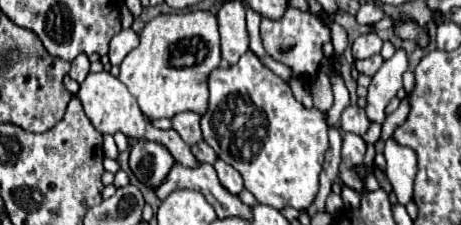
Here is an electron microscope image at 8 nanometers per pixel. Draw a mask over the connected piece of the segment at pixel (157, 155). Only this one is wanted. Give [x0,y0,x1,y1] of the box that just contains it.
[129,141,173,189]

